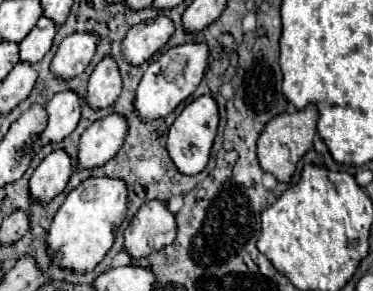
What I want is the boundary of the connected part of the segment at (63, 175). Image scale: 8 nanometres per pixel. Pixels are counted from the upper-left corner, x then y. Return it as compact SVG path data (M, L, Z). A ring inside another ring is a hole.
M53 150L33 172L31 176L31 194L39 202L49 202L57 194L63 192L63 188L69 182L69 176L73 174L71 156L65 150Z

